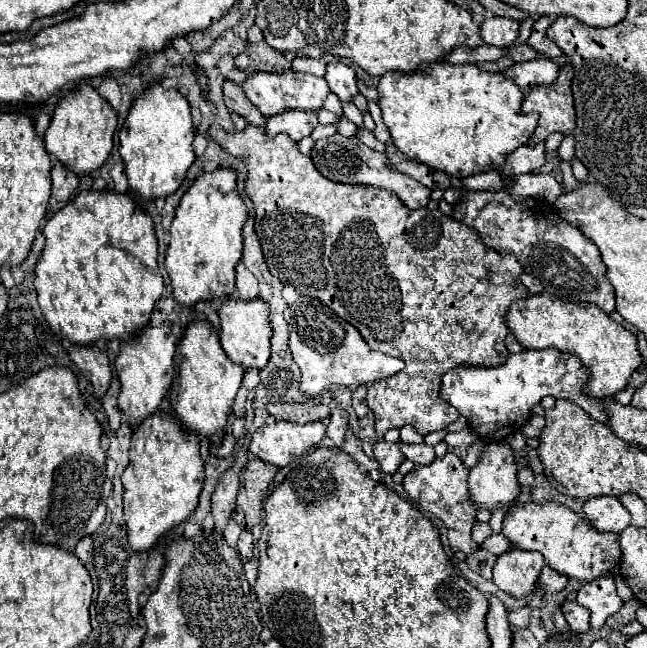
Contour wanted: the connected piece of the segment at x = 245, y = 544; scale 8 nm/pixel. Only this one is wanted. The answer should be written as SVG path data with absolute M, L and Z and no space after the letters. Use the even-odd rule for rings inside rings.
M243 530L241 532L241 538L239 538L239 544L237 544L237 550L241 556L247 556L251 558L253 556L253 534L249 530Z

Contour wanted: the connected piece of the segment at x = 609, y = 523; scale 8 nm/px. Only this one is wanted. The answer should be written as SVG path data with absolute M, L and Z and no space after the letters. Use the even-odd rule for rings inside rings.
M615 496L589 498L583 512L599 532L621 532L631 524L629 510Z

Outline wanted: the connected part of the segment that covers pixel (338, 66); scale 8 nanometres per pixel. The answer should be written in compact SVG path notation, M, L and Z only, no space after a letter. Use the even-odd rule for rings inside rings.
M329 62L327 72L325 72L325 80L329 82L331 92L335 92L341 102L349 102L359 92L357 84L355 84L353 68L349 68L343 62Z

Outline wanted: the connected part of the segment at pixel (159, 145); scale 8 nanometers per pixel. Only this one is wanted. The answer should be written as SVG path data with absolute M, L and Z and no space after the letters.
M159 84L151 86L133 102L131 112L119 132L119 140L119 154L125 164L129 190L133 194L141 196L143 200L167 198L175 194L195 160L189 102L175 88L163 90Z

